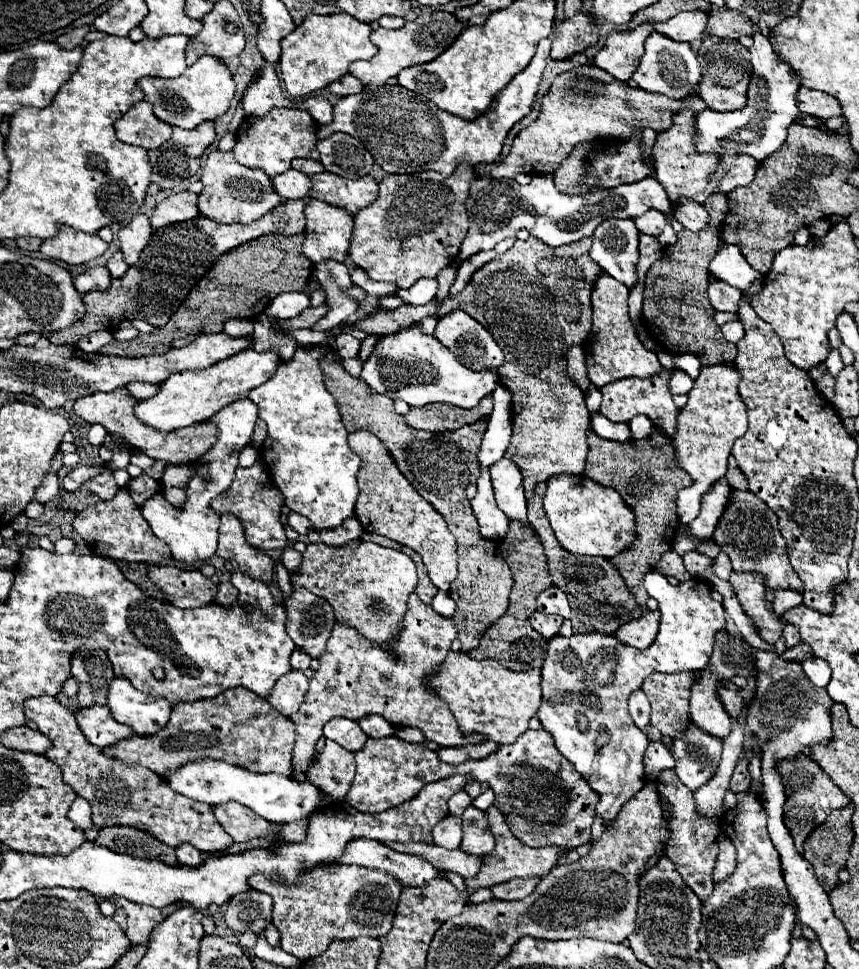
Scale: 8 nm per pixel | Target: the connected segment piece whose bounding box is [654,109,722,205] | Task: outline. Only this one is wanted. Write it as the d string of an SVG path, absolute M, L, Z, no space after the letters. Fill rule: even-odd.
M688 109L676 113L674 115L674 125L668 131L662 131L656 137L656 145L654 145L656 179L666 187L672 205L678 205L680 199L698 197L708 187L714 173L720 169L722 157L712 157L708 153L696 153L696 145L692 145L694 137L696 137L694 115Z

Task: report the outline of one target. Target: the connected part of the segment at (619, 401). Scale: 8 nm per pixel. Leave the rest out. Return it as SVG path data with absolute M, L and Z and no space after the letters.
M660 351L658 357L666 357L666 371L650 377L650 379L638 379L638 377L628 377L628 379L620 379L616 383L608 383L604 385L604 389L600 389L602 393L602 405L600 405L600 413L604 413L610 421L624 421L628 423L632 417L636 415L648 415L654 421L656 429L662 429L666 435L674 435L674 425L676 425L676 415L678 415L678 407L672 403L672 393L668 391L668 377L674 371L674 363L672 363L672 355L666 351Z

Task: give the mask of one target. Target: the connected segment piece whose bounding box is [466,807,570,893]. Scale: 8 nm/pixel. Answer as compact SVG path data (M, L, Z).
M490 807L486 811L486 815L488 815L490 829L496 837L496 847L494 847L492 853L486 855L486 861L484 861L484 867L480 869L480 873L472 879L466 879L468 893L472 893L478 887L492 887L496 883L504 883L504 881L510 881L510 879L516 879L516 877L538 877L538 879L542 879L550 873L552 867L558 865L560 855L566 855L570 851L570 849L556 849L556 845L554 847L544 847L544 849L532 849L532 847L524 845L518 837L514 837L514 833L508 829L508 823L504 821L504 815L496 807Z

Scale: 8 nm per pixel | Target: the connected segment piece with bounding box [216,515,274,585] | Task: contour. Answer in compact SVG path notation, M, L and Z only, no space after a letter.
M222 515L218 529L218 555L224 559L234 559L244 575L262 581L264 585L272 585L274 563L262 551L250 547L244 539L242 523L234 515Z

